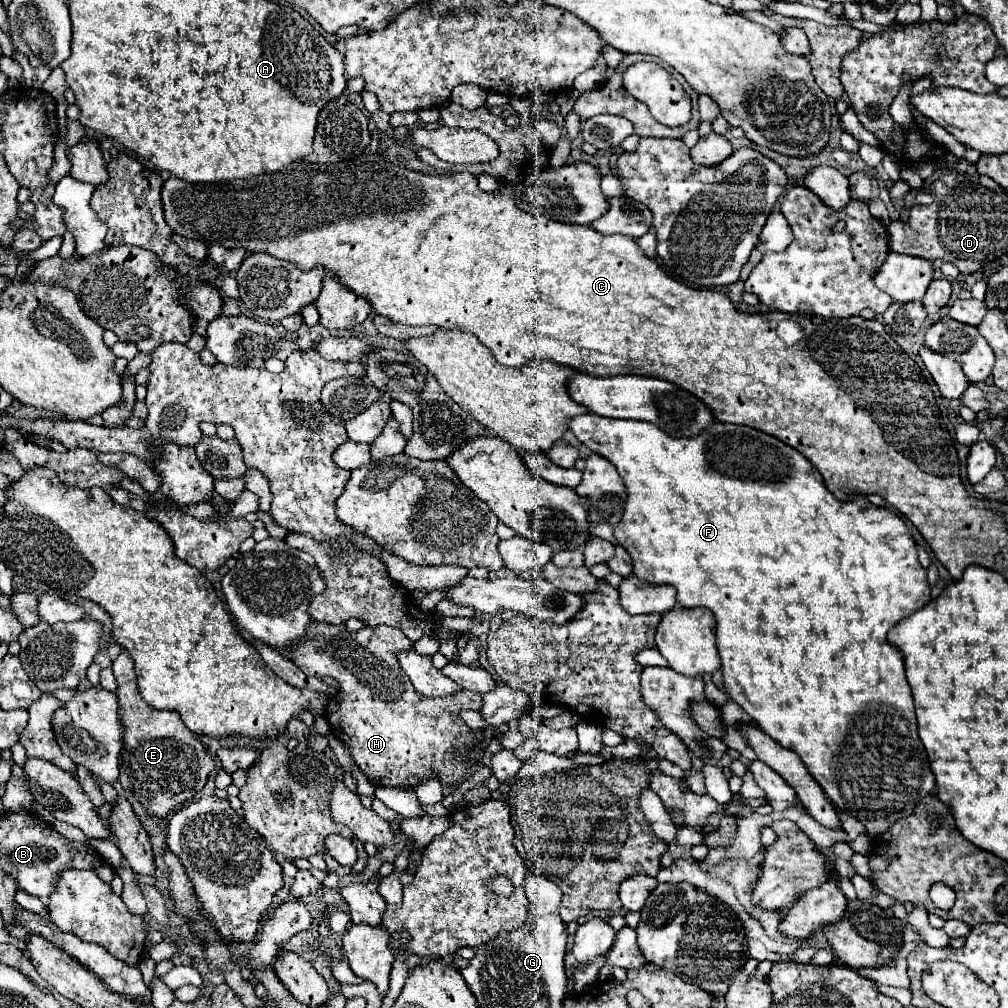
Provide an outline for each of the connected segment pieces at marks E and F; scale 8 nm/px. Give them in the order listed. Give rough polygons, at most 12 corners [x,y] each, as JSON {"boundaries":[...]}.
{"boundaries":[[[112,662],[126,728],[118,782],[154,816],[182,808],[214,760],[174,710]],[[584,414],[634,574],[884,834],[934,790],[902,518],[782,440]]]}

